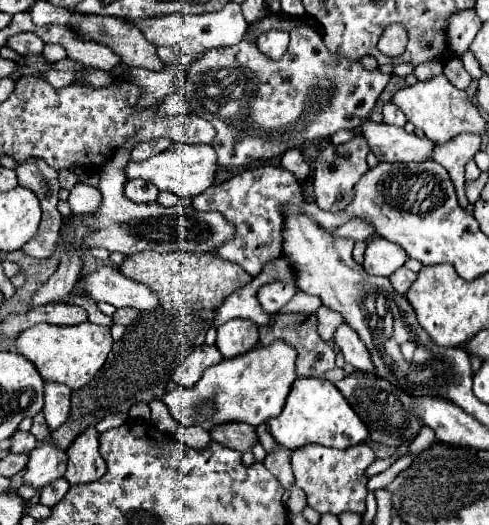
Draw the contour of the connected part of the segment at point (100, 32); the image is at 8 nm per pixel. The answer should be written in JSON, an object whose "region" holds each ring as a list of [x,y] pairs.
{"region":[[[87,16],[83,30],[75,30],[81,38],[97,40],[107,44],[113,52],[121,56],[125,66],[141,66],[145,70],[163,70],[163,62],[157,58],[157,52],[149,42],[135,30],[127,26],[127,20],[115,16]]]}

